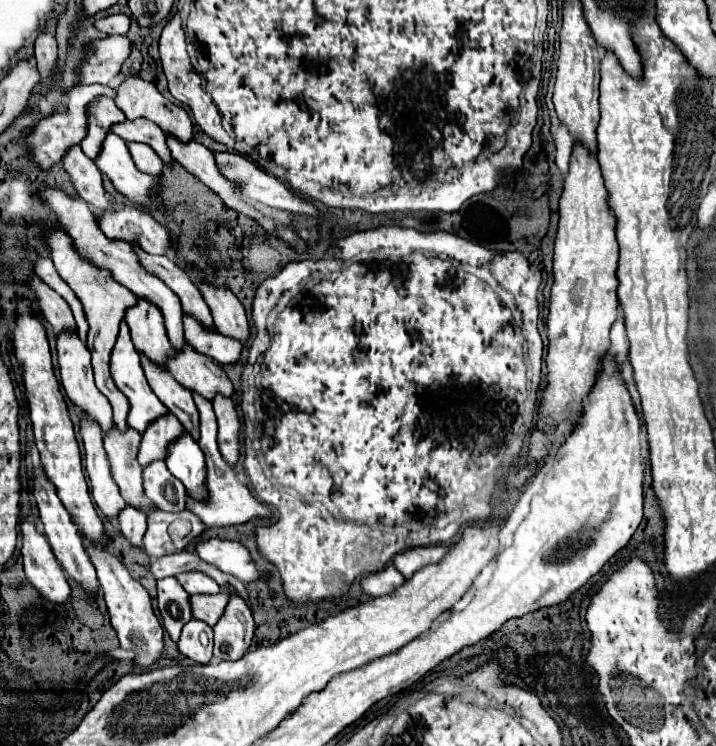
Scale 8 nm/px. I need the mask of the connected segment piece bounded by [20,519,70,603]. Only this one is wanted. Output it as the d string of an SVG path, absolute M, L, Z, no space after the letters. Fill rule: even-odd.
M30 519L20 521L20 531L26 577L48 601L66 603L70 597L70 585L66 581L64 569L54 559L46 535Z

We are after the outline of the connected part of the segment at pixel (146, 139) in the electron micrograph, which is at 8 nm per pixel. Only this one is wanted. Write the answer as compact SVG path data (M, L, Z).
M148 119L118 123L118 125L112 127L112 131L128 143L146 143L146 145L150 145L156 151L156 155L164 161L164 165L174 163L172 155L170 155L170 149L166 145L166 135L162 133L162 129L158 125L150 123Z

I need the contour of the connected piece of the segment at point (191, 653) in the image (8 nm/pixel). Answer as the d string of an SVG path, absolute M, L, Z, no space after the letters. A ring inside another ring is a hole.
M192 619L182 629L178 649L182 651L182 655L190 657L196 663L202 663L202 665L210 663L210 659L212 659L212 627L198 621L198 619ZM200 635L208 637L208 645L204 645L200 641Z

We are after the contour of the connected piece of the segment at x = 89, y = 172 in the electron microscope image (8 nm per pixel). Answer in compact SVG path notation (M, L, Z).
M74 147L74 151L70 151L70 155L66 155L66 159L62 159L62 163L64 163L64 169L72 177L72 183L76 187L78 195L84 201L88 201L92 207L96 207L100 211L114 209L102 187L102 175L100 175L96 163L92 159L86 159L86 155L82 153L80 147Z

